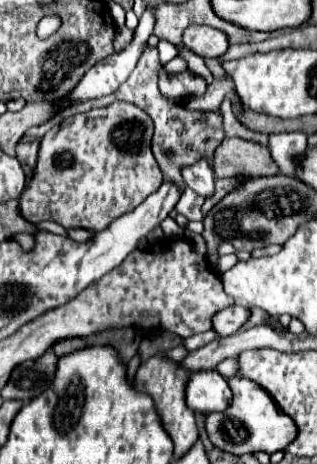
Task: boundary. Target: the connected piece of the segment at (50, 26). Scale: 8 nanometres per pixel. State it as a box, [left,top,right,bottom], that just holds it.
[38,17,60,37]

